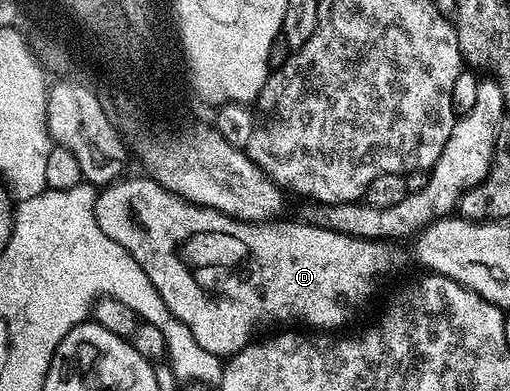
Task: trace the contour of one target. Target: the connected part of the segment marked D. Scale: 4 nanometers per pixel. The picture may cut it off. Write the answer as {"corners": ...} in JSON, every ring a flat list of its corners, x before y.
{"corners":[[122,177,98,194,95,215,99,229,139,261,143,273,151,277,151,285,155,285,163,297,169,312,187,325,191,337,195,337,207,353,218,357,238,355,265,333,260,331,276,323,330,333,351,322,357,310,368,305,381,279,387,278,401,263,401,251,397,248,400,246,393,241,351,237,331,229,319,229,304,221,247,223,222,211,188,203,151,177,144,178]]}

